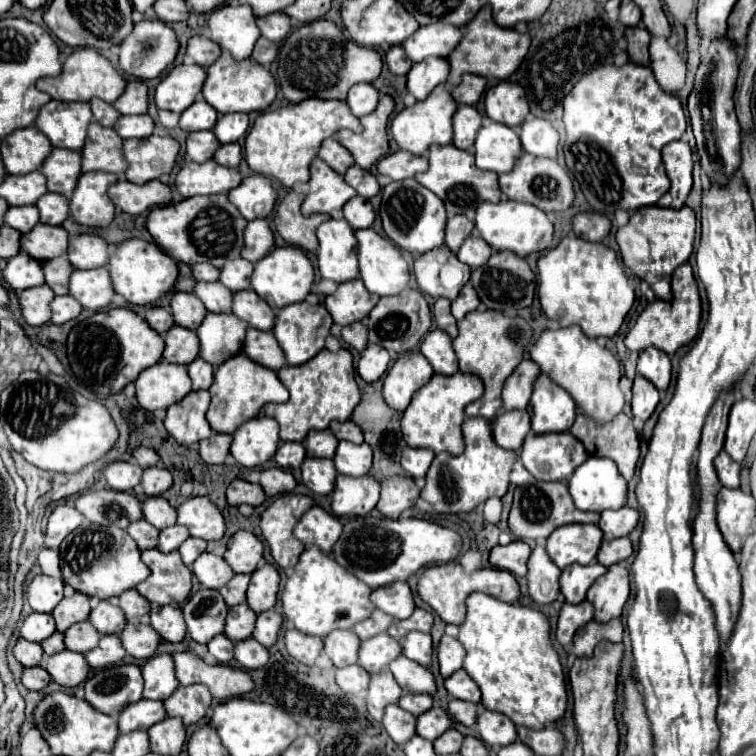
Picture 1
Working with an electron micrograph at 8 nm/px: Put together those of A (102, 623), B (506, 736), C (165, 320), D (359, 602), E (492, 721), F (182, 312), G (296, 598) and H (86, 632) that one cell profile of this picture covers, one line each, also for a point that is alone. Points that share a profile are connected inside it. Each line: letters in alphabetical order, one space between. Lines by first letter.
A
B E
C
D G
F
H

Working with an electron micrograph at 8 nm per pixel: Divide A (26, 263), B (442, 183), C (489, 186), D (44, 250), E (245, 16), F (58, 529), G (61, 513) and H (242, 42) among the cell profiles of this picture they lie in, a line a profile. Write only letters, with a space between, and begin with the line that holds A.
A
B C
D
E H
F G

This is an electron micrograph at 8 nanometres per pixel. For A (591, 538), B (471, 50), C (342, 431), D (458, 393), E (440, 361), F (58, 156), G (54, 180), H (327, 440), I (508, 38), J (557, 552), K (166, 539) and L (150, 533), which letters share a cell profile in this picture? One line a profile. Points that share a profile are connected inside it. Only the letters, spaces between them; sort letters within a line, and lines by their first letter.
A J
B I
C
D
E
F G
H
K
L

